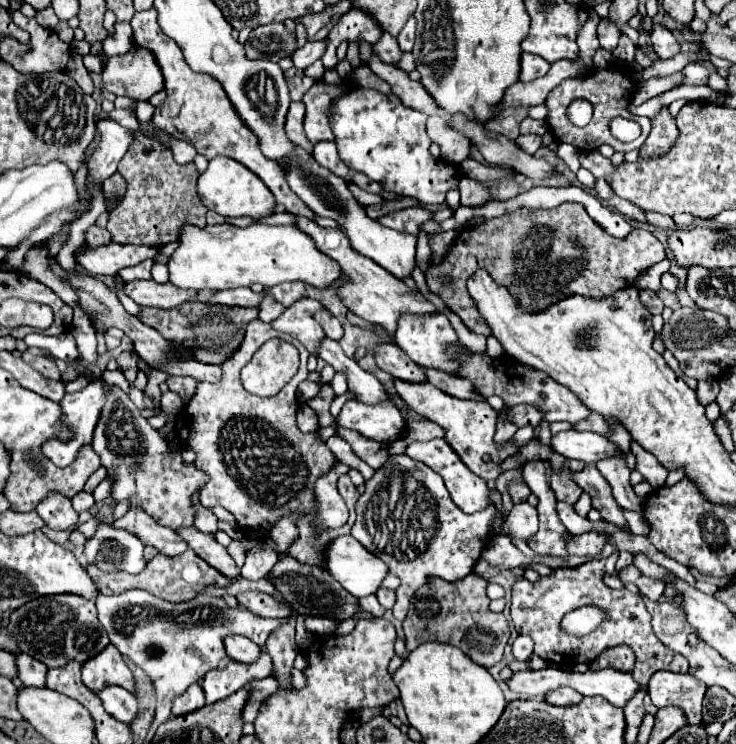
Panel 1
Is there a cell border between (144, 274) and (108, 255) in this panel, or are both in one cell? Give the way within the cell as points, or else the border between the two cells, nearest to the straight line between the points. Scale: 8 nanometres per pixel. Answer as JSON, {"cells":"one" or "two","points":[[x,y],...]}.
{"cells":"two","points":[[118,278],[119,273],[121,273],[121,271],[124,268],[137,266],[138,264],[140,264],[140,262],[143,262],[147,259],[155,260]]}

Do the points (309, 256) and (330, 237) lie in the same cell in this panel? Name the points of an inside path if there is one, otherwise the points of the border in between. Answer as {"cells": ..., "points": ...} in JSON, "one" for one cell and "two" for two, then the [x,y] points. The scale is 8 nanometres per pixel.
{"cells":"two","points":[[295,225],[297,229],[300,229],[312,238],[320,252],[338,262],[344,277],[344,280],[339,285]]}

